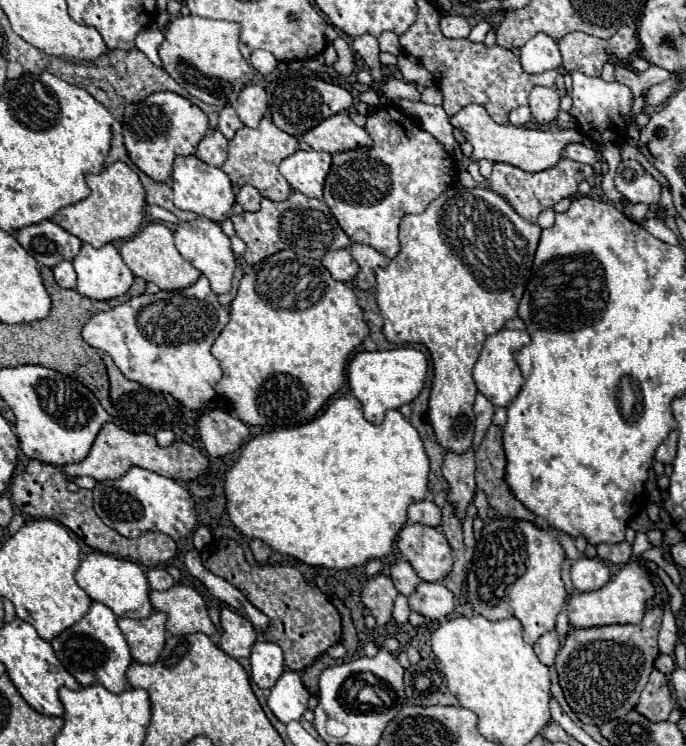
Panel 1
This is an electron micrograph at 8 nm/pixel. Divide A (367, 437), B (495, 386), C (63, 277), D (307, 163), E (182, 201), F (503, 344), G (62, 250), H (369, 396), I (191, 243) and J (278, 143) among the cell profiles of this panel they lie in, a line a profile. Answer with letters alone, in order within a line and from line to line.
A
B F
C
D
E
G
H
I
J

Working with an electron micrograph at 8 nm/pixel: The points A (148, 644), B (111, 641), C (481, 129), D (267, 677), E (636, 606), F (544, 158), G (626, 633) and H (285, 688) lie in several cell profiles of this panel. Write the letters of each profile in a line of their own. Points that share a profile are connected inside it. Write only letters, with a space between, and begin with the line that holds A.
A
B
C F
D
E
G
H

